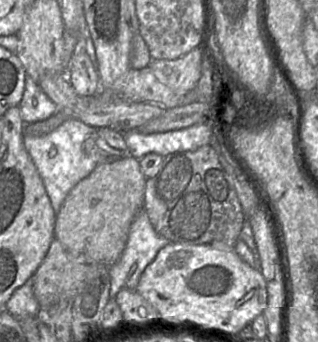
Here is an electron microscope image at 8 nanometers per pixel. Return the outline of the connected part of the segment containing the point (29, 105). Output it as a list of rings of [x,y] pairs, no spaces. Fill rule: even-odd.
[[[27,74],[24,93],[18,107],[25,124],[46,120],[58,111],[57,105]]]

